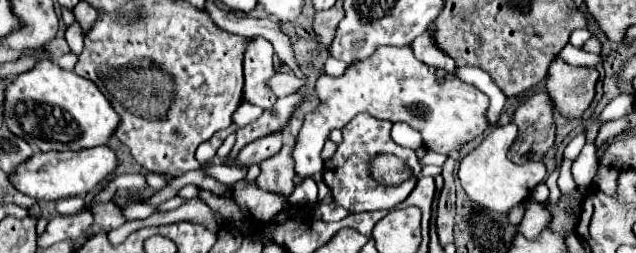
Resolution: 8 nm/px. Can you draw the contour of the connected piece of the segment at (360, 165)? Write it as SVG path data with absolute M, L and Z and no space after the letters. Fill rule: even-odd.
M359 114L353 118L345 128L343 128L343 142L339 144L335 156L325 162L325 168L322 171L323 181L331 190L333 200L339 206L343 206L349 212L369 212L369 210L391 210L395 204L403 202L411 190L417 184L417 176L421 172L421 164L415 156L413 150L403 148L393 142L391 138L391 122L387 120L377 120L371 114ZM377 154L393 154L399 160L403 160L407 166L411 166L413 176L407 182L401 182L397 186L385 186L379 184L371 178L369 174L369 162Z

